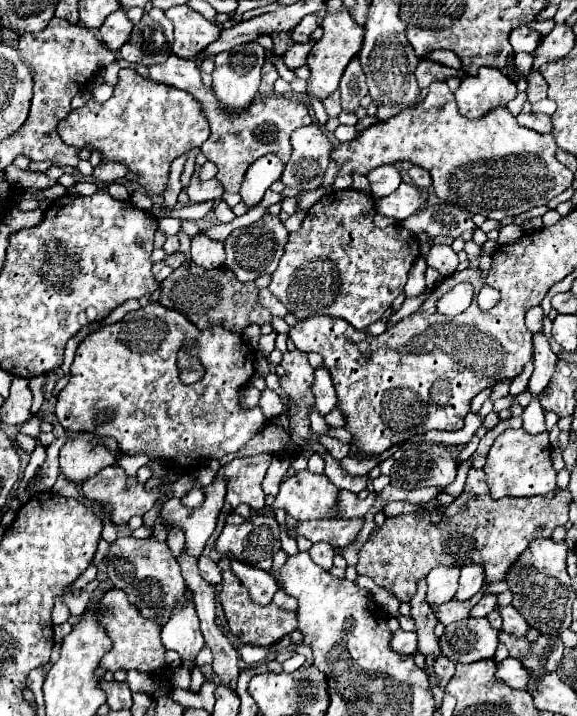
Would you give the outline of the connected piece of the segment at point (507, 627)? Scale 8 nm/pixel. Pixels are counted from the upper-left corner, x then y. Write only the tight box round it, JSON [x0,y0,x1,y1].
[497,606,529,638]

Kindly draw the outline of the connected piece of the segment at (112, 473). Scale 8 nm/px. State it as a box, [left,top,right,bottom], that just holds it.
[81,466,161,526]

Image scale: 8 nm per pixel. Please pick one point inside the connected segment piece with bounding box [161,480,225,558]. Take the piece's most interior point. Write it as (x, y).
(198, 525)

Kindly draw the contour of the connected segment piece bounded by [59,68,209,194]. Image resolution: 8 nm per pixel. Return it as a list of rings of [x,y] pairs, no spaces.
[[[127,68],[127,70],[119,72],[119,82],[115,86],[113,96],[107,102],[99,104],[95,100],[87,100],[85,106],[71,110],[69,116],[65,120],[61,120],[59,132],[61,132],[61,138],[67,144],[73,144],[73,146],[79,146],[79,148],[89,144],[93,150],[103,152],[103,160],[127,164],[131,172],[139,174],[137,182],[149,194],[163,194],[163,190],[167,186],[171,162],[177,156],[189,152],[191,148],[201,146],[209,138],[209,122],[201,114],[201,104],[189,92],[173,88],[173,86],[157,84],[153,80],[139,76],[135,70]]]

